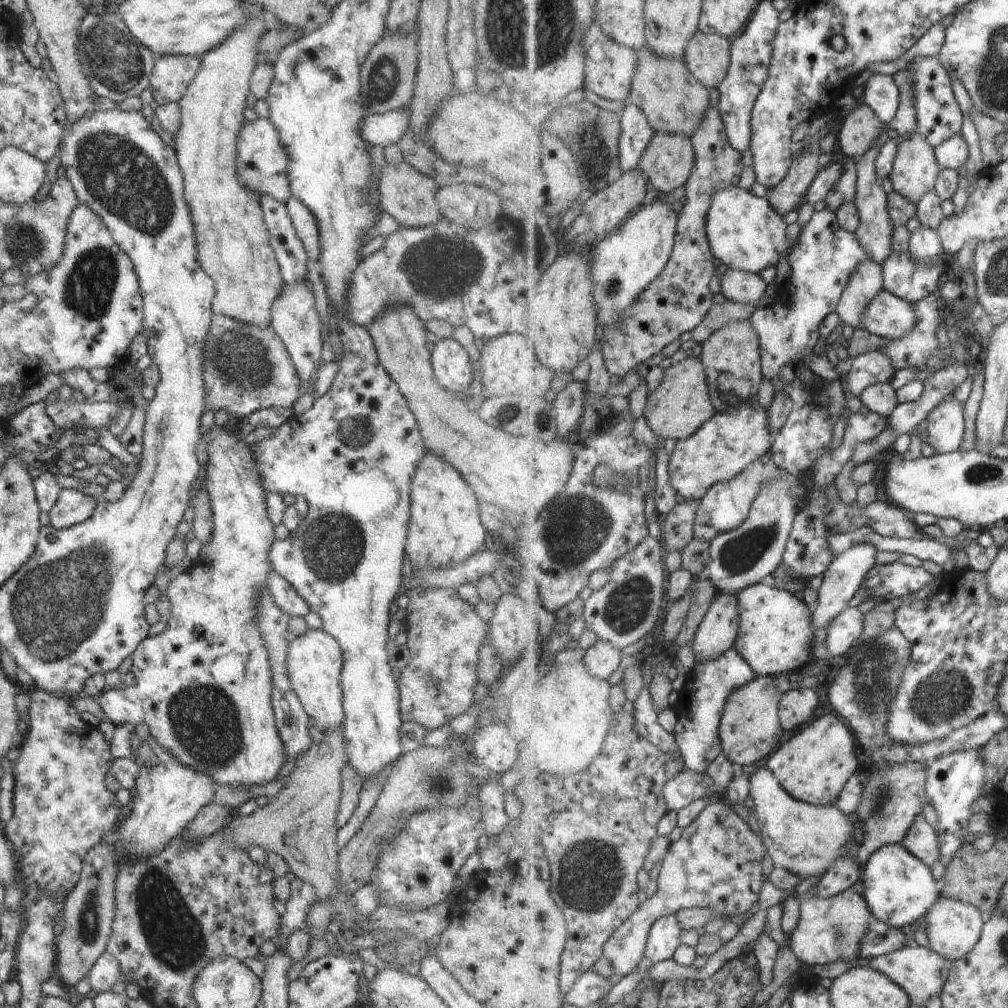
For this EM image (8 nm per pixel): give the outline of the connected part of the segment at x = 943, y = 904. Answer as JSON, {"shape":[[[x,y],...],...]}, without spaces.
{"shape":[[[944,895],[932,906],[932,912],[928,914],[927,920],[927,935],[931,949],[947,958],[951,963],[966,958],[972,950],[977,949],[987,924],[983,913],[975,905],[962,902],[962,900],[944,898]]]}

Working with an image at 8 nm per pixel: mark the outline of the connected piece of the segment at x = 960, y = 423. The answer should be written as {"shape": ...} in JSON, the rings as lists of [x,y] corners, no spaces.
{"shape":[[[955,395],[951,400],[944,400],[935,412],[927,419],[929,428],[929,444],[936,449],[937,455],[959,452],[966,436],[965,403],[961,404]]]}

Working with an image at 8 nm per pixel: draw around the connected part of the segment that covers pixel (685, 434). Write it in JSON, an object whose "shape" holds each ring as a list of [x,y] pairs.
{"shape":[[[692,356],[671,366],[660,388],[647,398],[645,408],[645,418],[655,435],[673,438],[677,442],[695,436],[717,414],[704,362],[701,357]]]}

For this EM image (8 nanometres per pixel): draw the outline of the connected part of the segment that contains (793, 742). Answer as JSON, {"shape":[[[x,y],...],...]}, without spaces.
{"shape":[[[840,715],[817,718],[798,734],[787,737],[783,747],[769,758],[768,766],[796,799],[812,805],[837,805],[848,780],[857,775],[858,756],[852,731]]]}

